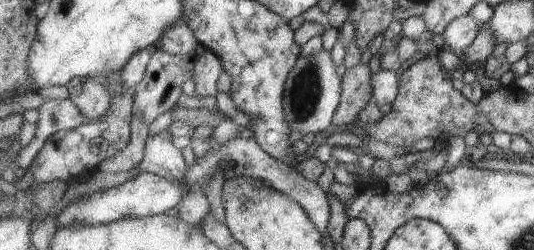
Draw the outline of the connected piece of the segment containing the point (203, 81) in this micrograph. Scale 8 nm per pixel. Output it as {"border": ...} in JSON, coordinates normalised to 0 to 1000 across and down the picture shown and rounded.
{"border":[[[393,196],[371,244],[363,280],[367,332],[365,388],[408,388],[408,324],[412,300],[423,284],[418,236]]]}

